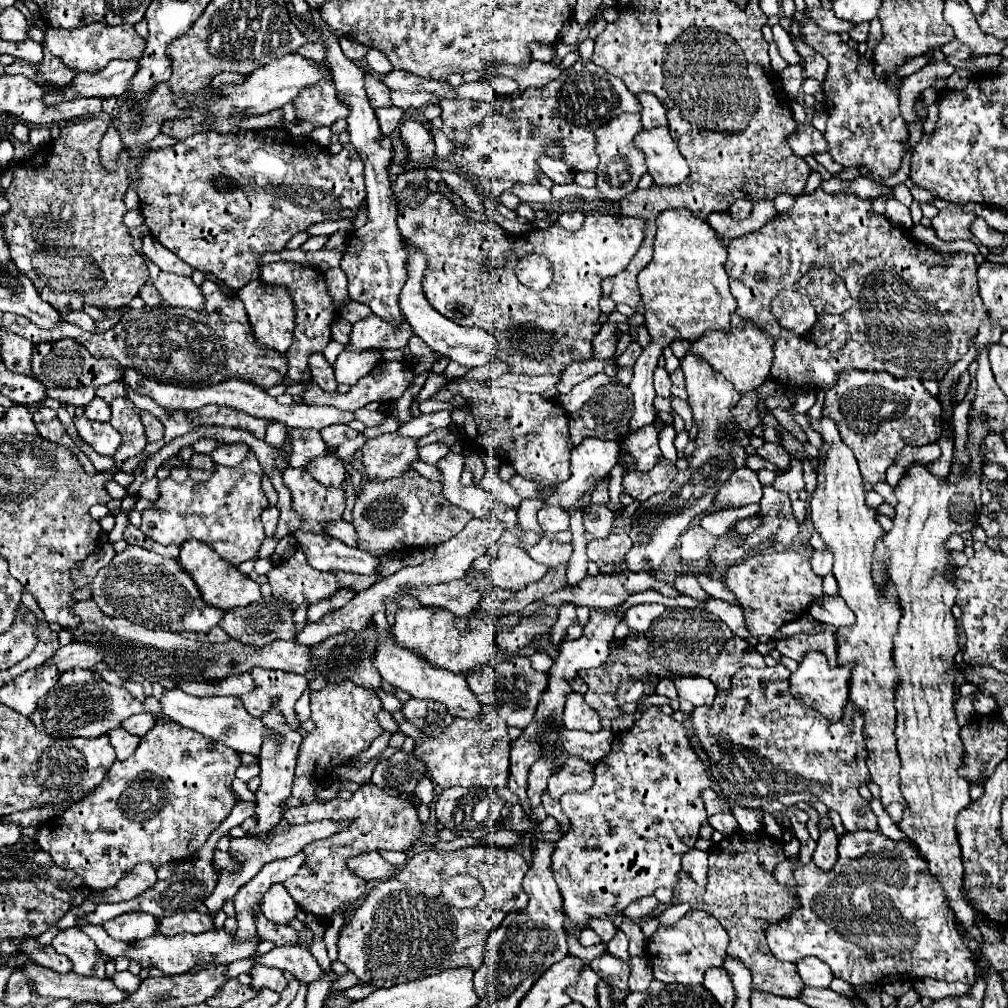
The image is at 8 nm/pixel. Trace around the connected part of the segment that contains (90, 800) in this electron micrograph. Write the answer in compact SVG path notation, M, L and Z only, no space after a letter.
M171 721L157 723L141 737L139 747L129 759L111 765L107 779L97 785L83 803L75 803L75 807L69 807L61 817L49 819L41 825L37 845L51 853L55 865L73 869L81 875L93 891L115 887L139 863L151 863L159 869L165 863L187 861L199 853L209 835L231 813L235 799L233 789L229 789L229 779L239 765L239 753L223 747L223 743L215 743L197 731L189 731Z

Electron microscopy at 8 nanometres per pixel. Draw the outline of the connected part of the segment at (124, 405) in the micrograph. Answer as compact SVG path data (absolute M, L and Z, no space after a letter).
M115 399L115 403L111 403L111 425L123 437L119 451L115 451L115 463L117 467L121 467L125 459L139 455L147 445L140 410L127 399Z

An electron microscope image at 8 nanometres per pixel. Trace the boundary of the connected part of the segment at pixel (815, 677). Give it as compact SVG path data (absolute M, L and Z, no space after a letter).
M811 651L803 657L797 671L789 677L789 693L807 707L815 707L819 715L829 721L837 721L843 715L843 707L849 699L849 667L829 667L827 659L819 651Z

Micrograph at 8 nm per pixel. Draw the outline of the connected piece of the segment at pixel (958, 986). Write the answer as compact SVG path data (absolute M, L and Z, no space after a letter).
M917 979L917 991L921 997L945 999L945 997L961 997L971 991L971 985L965 983L943 983L937 979Z

